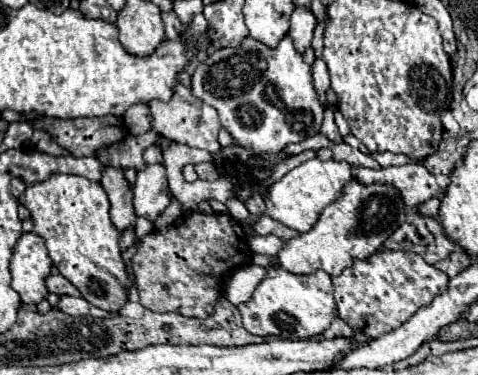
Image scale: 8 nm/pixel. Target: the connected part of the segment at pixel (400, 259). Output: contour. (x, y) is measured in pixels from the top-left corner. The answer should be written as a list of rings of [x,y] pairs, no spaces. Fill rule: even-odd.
[[[380,250],[368,260],[354,260],[354,266],[332,278],[332,284],[338,316],[346,320],[356,334],[378,338],[410,320],[420,306],[430,304],[434,296],[442,294],[448,286],[448,276],[426,264],[424,258],[414,252]]]

